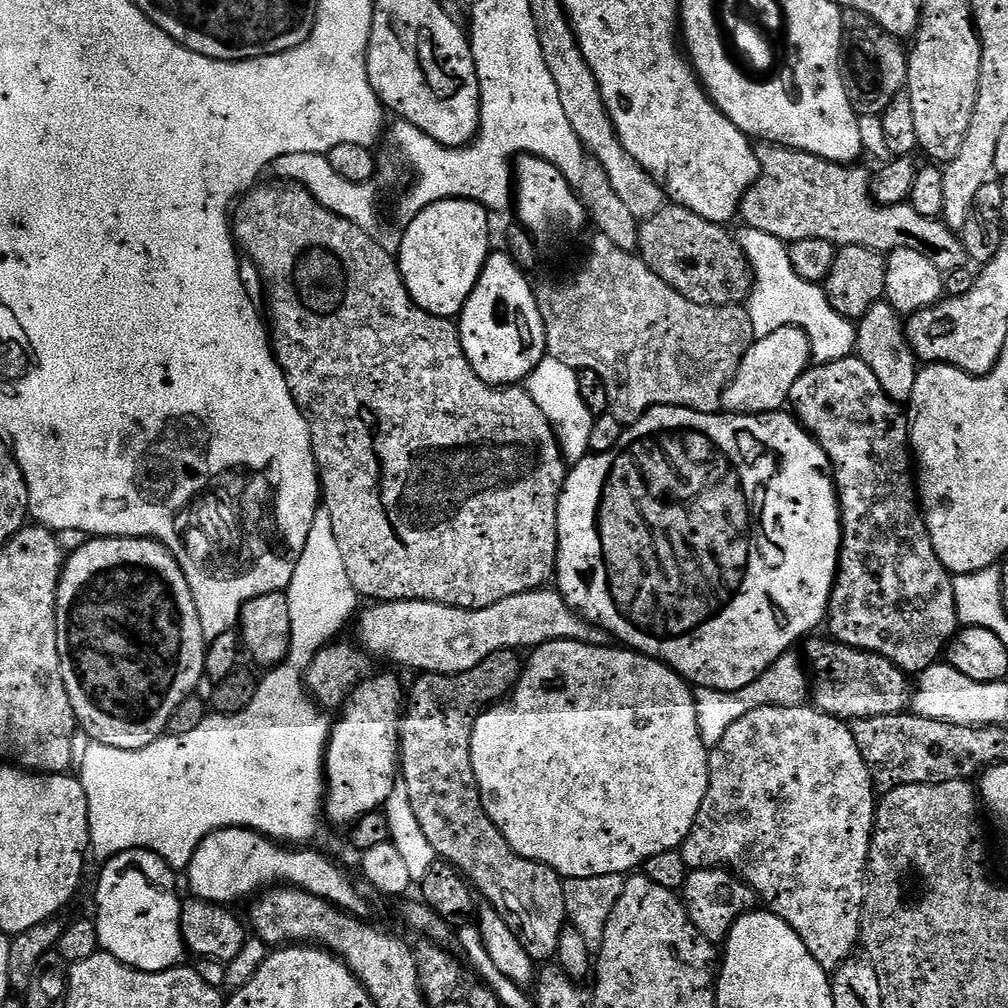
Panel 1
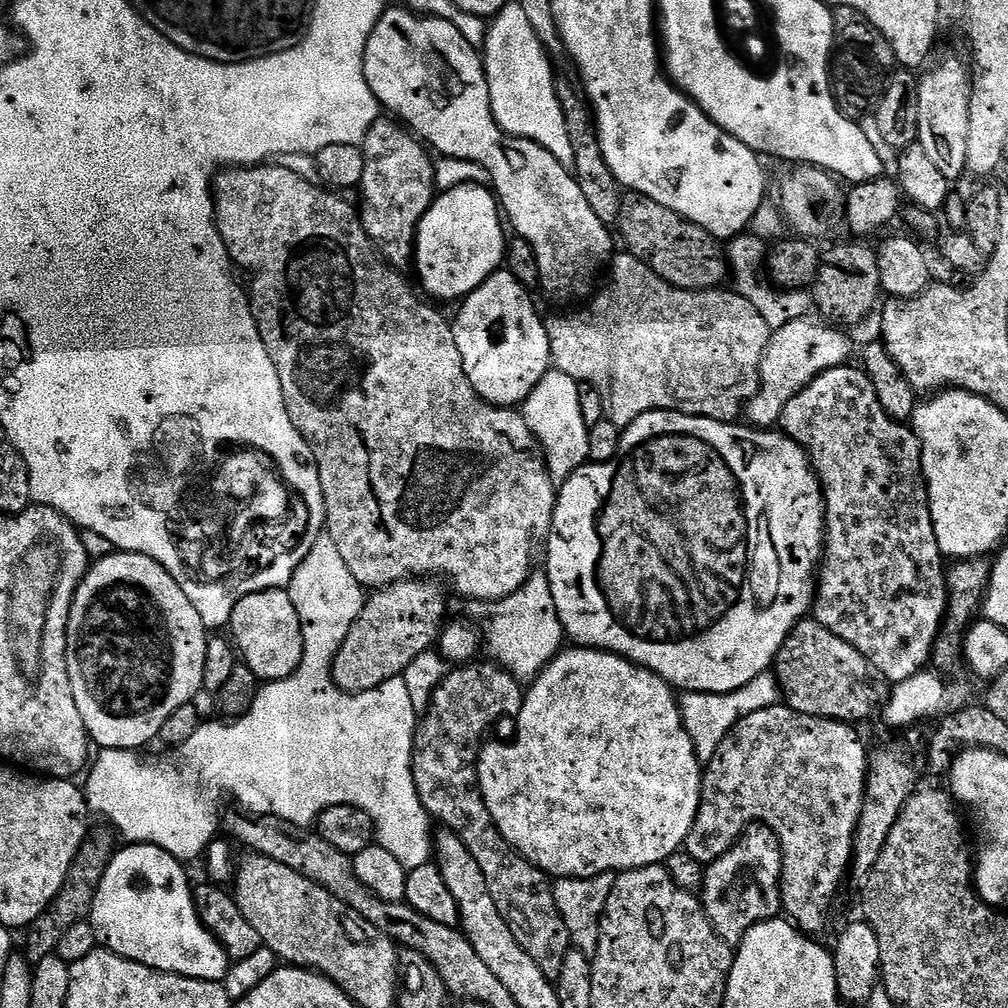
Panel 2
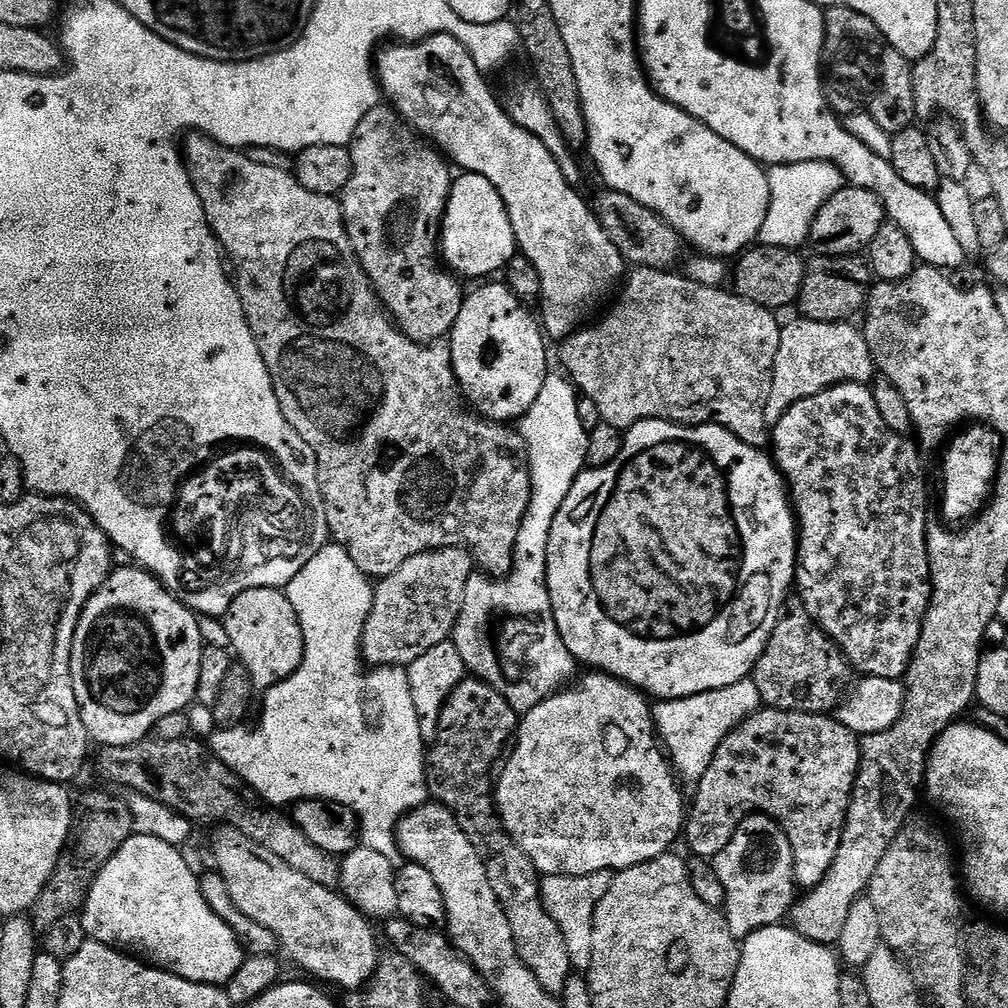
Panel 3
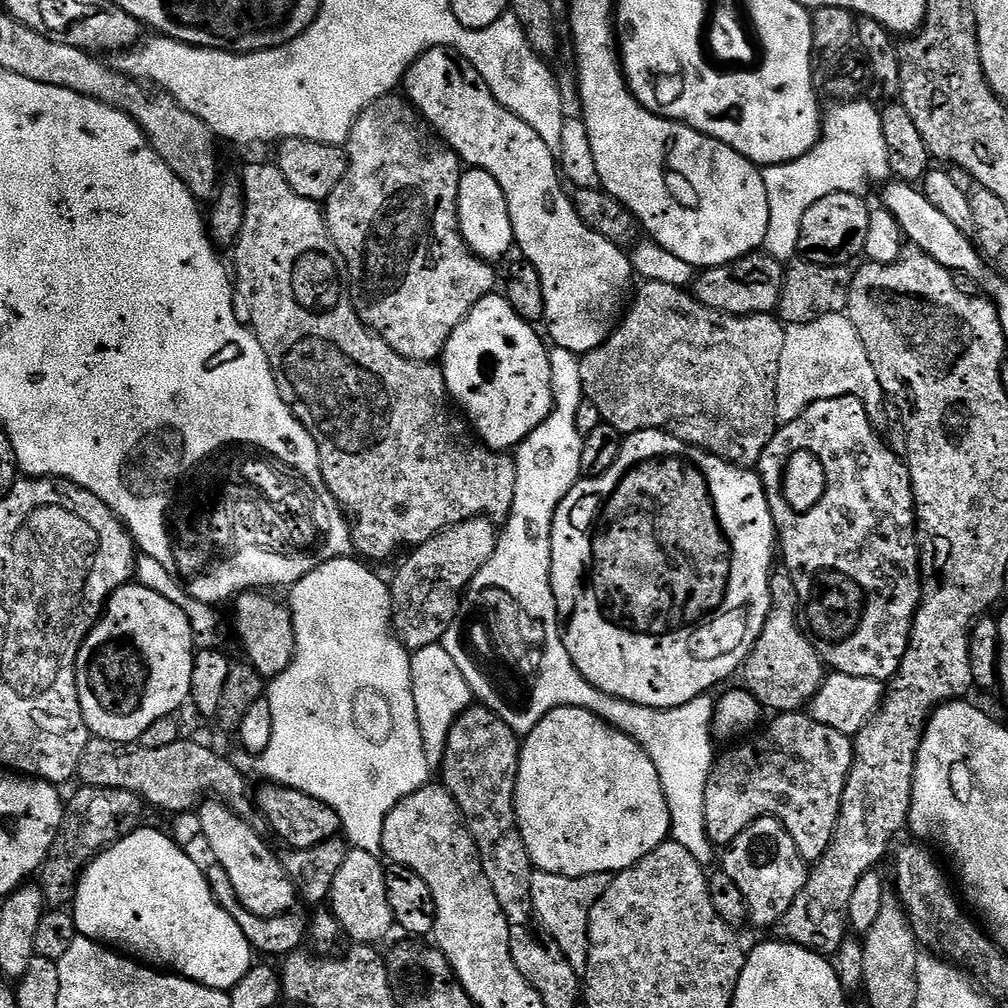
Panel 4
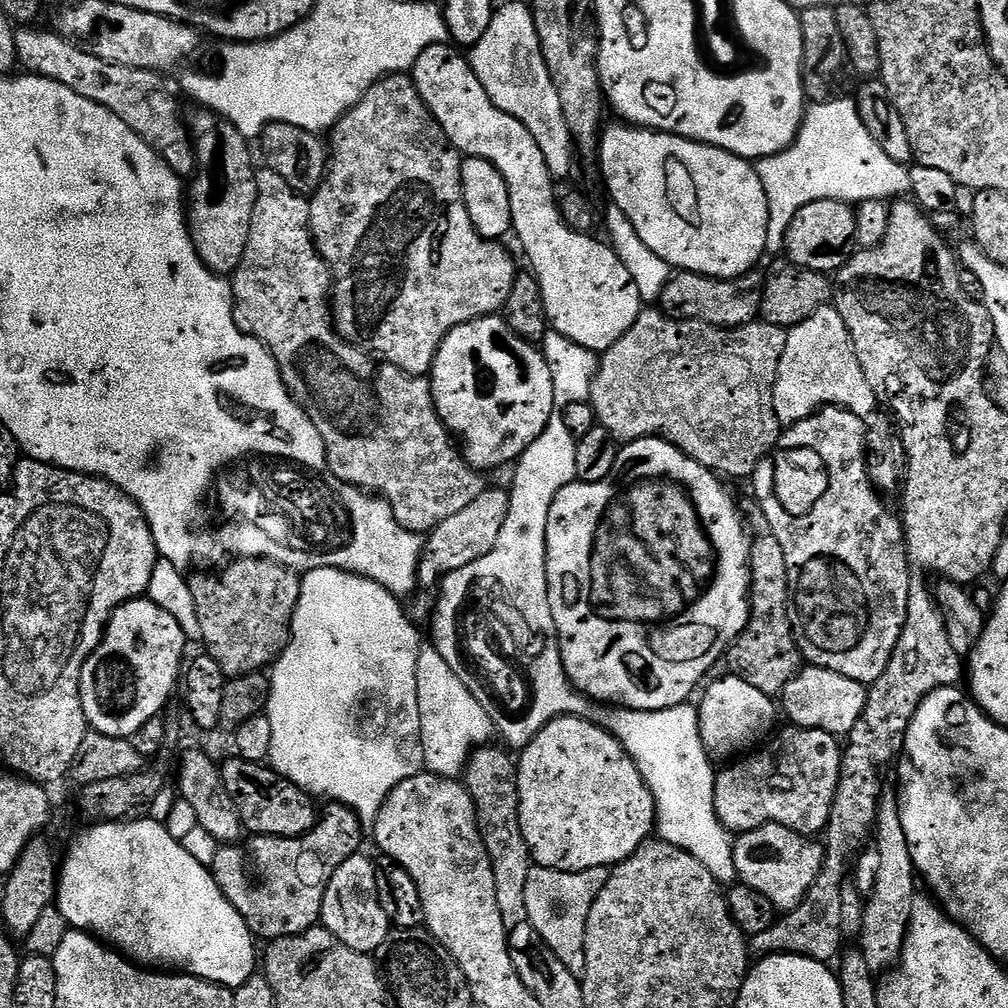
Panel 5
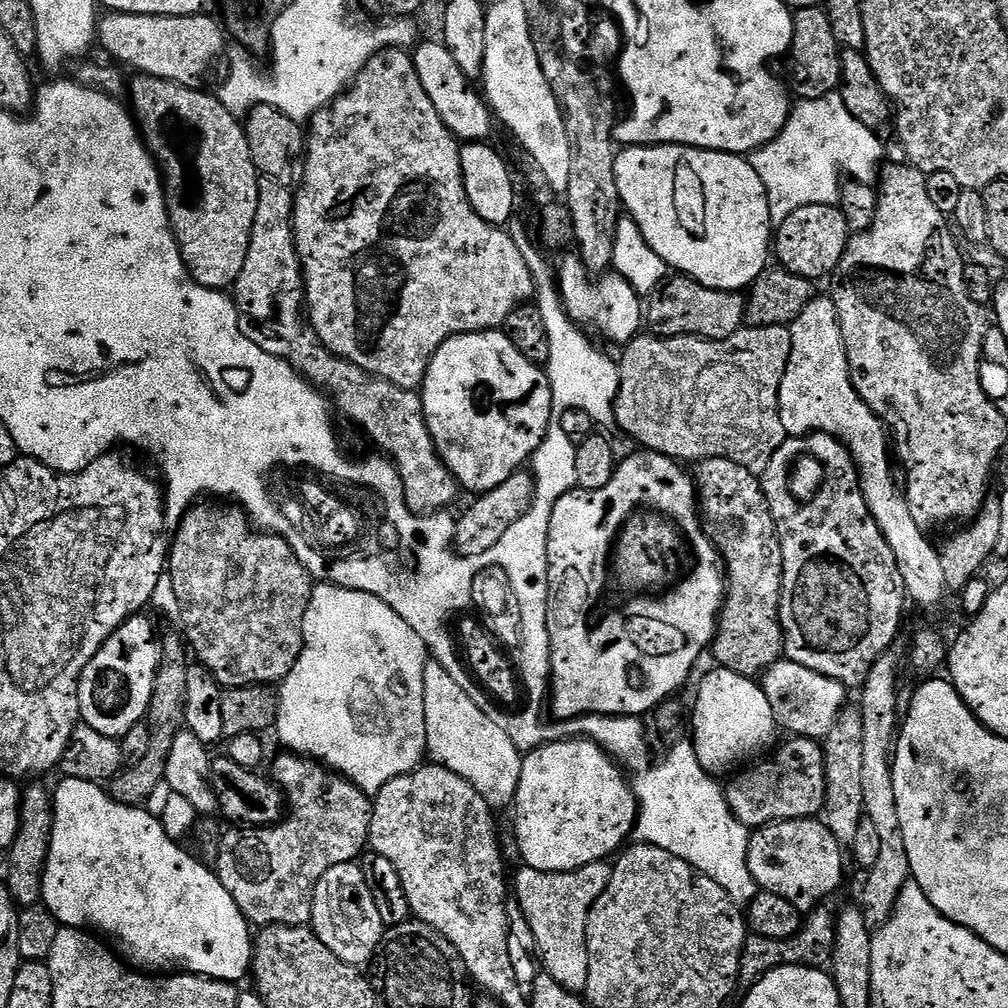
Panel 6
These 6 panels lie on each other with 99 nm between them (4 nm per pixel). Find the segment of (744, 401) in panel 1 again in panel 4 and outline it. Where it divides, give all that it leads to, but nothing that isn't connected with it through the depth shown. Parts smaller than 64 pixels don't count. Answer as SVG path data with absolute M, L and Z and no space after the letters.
M831 312L814 322L789 324L784 333L782 362L778 362L776 383L776 418L780 424L794 422L814 402L826 398L853 396L866 406L866 414L877 426L883 426L888 416L884 413L886 397L874 374L874 366L854 330L854 322L844 312Z

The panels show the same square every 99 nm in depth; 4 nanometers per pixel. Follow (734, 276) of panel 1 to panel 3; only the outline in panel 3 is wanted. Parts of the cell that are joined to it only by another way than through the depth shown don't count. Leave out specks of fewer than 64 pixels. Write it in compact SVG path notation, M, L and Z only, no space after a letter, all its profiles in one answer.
M610 187L603 191L591 197L590 207L602 230L606 230L606 238L618 246L625 262L637 268L675 269L680 260L680 235L662 217L654 214L654 210L642 206L642 202L634 202L630 194L622 194Z

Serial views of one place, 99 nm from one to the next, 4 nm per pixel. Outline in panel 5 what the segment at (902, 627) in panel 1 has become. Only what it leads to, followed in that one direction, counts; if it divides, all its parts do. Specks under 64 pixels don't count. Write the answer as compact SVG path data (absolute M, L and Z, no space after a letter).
M829 406L820 409L815 416L808 416L802 422L785 427L781 431L780 439L777 440L775 448L764 457L762 463L757 466L754 473L754 481L756 480L756 496L754 496L755 503L759 504L761 510L764 512L764 523L767 531L772 533L774 538L778 538L778 546L782 546L782 554L786 554L786 570L788 571L788 591L790 593L790 611L788 617L792 623L792 633L796 639L796 647L800 649L800 655L811 667L825 668L826 670L834 670L834 674L842 674L842 678L854 678L854 682L865 686L871 686L878 678L882 678L882 674L886 670L886 666L890 662L890 658L894 654L894 646L898 646L898 638L902 634L902 626L906 622L906 610L908 609L908 599L910 598L910 586L912 585L914 576L913 573L908 573L910 569L910 557L908 554L908 544L904 540L904 522L899 515L896 516L883 504L881 493L876 487L872 485L872 479L868 476L868 465L870 463L869 457L866 455L866 433L864 431L864 423L862 418L858 418L858 414L854 414L848 408L837 408Z

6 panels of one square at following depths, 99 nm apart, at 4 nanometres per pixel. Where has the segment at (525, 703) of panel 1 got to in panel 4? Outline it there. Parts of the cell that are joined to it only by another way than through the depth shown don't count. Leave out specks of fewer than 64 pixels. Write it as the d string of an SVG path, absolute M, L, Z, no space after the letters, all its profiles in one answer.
M581 708L550 710L550 714L546 714L546 718L542 718L542 722L538 722L538 726L534 726L534 730L530 730L523 737L520 746L520 765L516 775L516 821L533 865L541 872L562 874L570 878L582 878L603 872L615 874L633 868L640 863L642 858L646 858L646 854L653 852L659 844L665 843L672 831L670 806L666 802L662 778L658 774L654 762L650 762L650 754L646 754L646 750L642 746L638 746L638 742L627 736L625 732L611 728L605 720L598 718L590 710Z

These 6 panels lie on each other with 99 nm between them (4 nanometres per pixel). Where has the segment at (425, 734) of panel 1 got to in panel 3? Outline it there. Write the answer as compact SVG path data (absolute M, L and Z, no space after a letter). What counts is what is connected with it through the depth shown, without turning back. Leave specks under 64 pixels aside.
M465 678L440 709L437 736L426 752L424 777L428 779L429 797L448 807L450 814L458 818L458 826L462 826L466 838L470 838L474 850L478 850L478 858L482 858L486 866L486 878L490 878L490 886L494 886L494 894L510 922L514 946L522 962L534 978L538 978L542 990L559 997L566 980L574 975L566 938L562 938L558 922L544 909L540 897L541 873L536 871L534 862L520 849L518 842L510 838L496 811L493 772L517 731L518 713L512 704L506 702L494 686Z

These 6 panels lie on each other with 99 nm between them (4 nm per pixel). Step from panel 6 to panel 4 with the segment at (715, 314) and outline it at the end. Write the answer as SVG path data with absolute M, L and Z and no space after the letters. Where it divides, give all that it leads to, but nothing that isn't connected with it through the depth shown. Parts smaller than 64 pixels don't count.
M763 250L751 252L749 256L744 256L742 259L729 264L723 264L717 268L703 269L695 277L690 291L698 302L702 302L708 308L724 312L727 316L767 316L775 313L780 307L782 286L784 285L784 270L785 265L781 261L775 260L769 252Z

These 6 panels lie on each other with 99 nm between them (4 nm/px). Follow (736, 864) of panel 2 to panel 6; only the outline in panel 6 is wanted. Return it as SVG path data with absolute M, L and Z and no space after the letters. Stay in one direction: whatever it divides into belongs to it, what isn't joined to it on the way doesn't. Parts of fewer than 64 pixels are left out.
M818 818L777 820L774 824L765 824L763 828L753 831L748 838L748 870L757 889L786 898L786 902L790 902L790 906L797 908L801 914L813 911L831 892L839 890L844 878L844 856L846 860L845 849Z

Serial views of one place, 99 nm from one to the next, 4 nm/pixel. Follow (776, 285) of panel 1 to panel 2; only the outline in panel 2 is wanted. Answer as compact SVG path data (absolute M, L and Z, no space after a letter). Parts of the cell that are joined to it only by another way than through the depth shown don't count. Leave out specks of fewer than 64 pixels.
M765 202L754 214L750 225L750 232L753 232L757 237L741 234L732 237L726 244L726 259L730 280L736 283L733 284L734 291L742 298L746 298L750 302L750 306L754 306L754 310L758 310L758 314L762 314L762 318L773 330L786 326L795 320L805 319L814 308L811 295L807 291L777 290L766 279L766 244L763 244L760 240L775 241L783 233L780 231L785 231L785 228L786 225L779 207L775 203Z

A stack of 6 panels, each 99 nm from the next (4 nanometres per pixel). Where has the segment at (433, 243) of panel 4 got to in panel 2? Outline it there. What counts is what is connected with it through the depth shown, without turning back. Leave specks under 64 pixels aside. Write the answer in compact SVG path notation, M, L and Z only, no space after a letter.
M392 118L376 120L364 136L362 147L365 162L358 189L360 221L372 247L393 268L404 270L414 260L416 226L438 195L433 157L407 127Z

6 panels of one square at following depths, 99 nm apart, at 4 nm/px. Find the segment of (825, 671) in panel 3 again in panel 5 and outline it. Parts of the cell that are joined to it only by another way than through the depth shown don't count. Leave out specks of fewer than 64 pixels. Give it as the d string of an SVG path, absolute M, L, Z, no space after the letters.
M767 530L761 532L757 540L755 537L751 541L752 614L748 617L748 625L744 627L743 634L728 649L726 665L728 664L727 671L731 675L742 678L742 682L750 682L750 686L762 690L762 694L776 698L783 693L784 687L799 674L802 657L800 649L796 647L792 623L788 617L790 593L786 554L782 554L782 546L778 546L778 538L774 538Z

